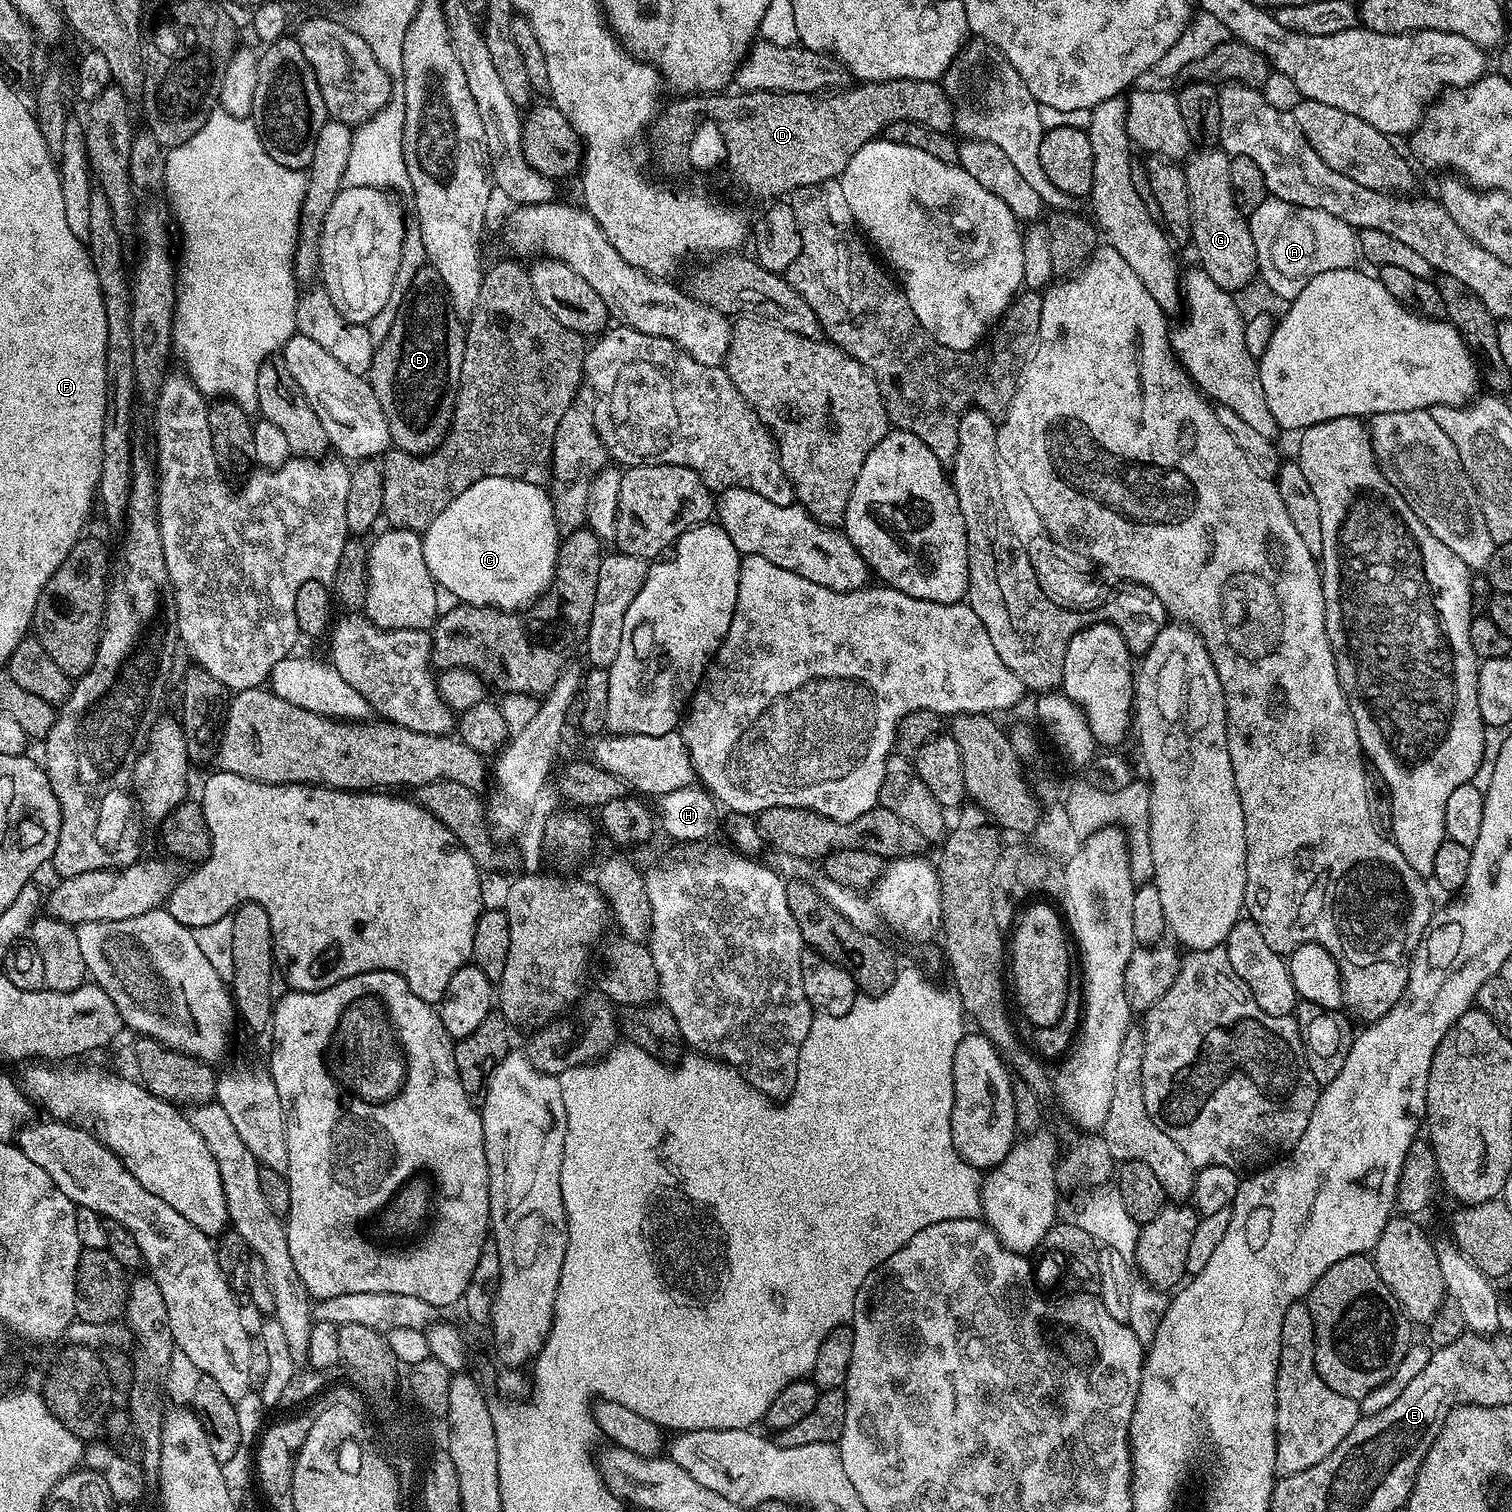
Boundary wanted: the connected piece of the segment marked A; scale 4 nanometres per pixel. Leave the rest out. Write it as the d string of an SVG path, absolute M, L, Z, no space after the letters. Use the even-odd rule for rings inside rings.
M1265 198L1262 206L1247 217L1250 234L1254 238L1256 267L1259 279L1284 302L1293 298L1318 274L1326 270L1353 267L1358 260L1358 232L1342 218L1306 206L1294 206L1275 198Z

